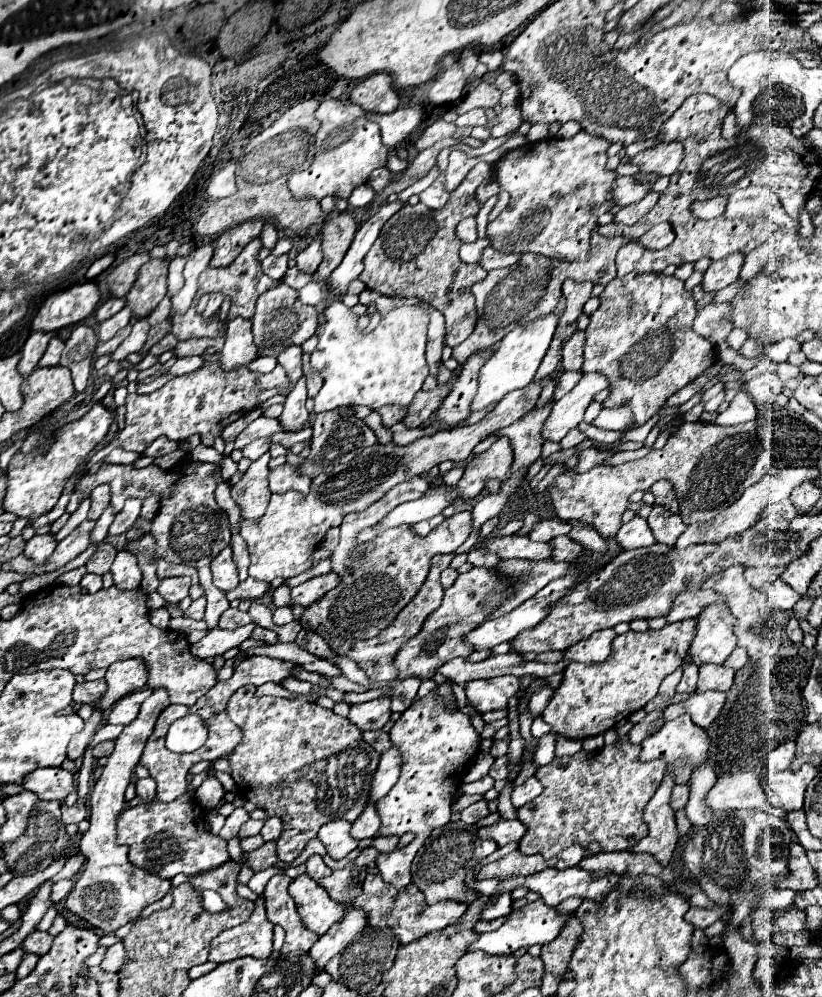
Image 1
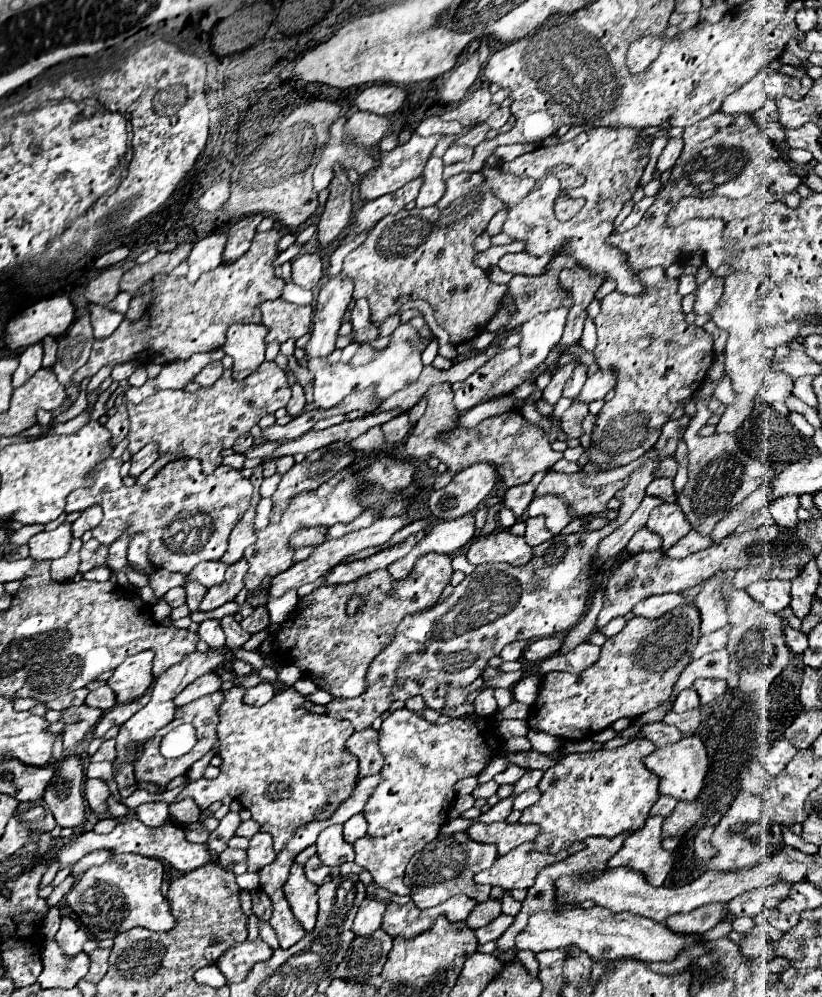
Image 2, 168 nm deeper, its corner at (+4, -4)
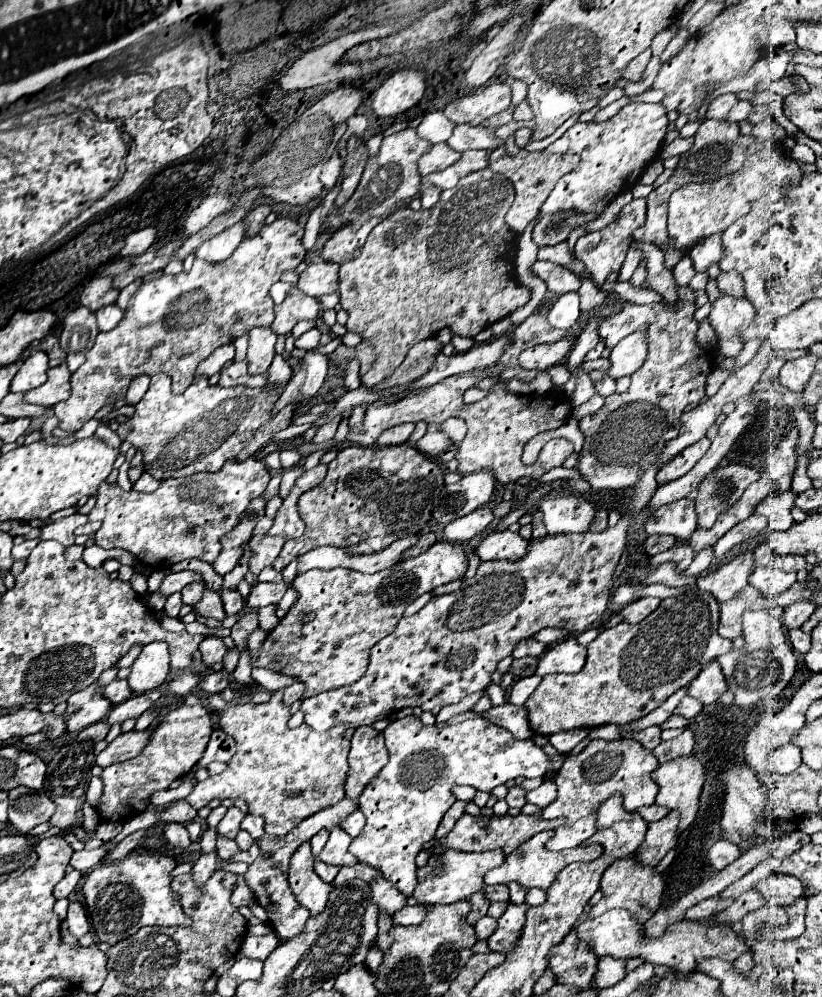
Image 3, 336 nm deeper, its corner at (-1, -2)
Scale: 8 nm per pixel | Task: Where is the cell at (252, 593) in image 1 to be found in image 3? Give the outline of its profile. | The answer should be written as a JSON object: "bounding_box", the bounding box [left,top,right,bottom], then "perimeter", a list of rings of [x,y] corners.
{"bounding_box":[223,555,249,589],"perimeter":[[[241,555],[239,565],[237,565],[231,573],[227,573],[227,575],[223,577],[223,589],[235,589],[237,583],[245,577],[247,571],[249,571],[249,555]]]}

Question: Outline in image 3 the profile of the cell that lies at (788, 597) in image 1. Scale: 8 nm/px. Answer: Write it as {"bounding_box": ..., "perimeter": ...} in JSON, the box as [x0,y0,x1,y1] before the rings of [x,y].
{"bounding_box":[749,567,797,597],"perimeter":[[[757,567],[755,573],[749,577],[749,583],[753,587],[757,587],[765,597],[775,597],[775,595],[783,593],[795,581],[797,581],[795,573],[787,573],[783,569],[775,569],[775,567]]]}

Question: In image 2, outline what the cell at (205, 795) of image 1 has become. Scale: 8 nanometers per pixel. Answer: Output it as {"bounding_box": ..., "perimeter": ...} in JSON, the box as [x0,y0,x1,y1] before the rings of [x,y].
{"bounding_box":[180,665,358,853],"perimeter":[[[282,665],[278,669],[280,681],[284,683],[282,689],[276,691],[276,695],[260,707],[246,705],[242,701],[246,689],[244,687],[232,687],[224,691],[224,703],[220,705],[220,723],[218,723],[218,737],[220,747],[218,755],[222,757],[220,775],[216,779],[200,779],[194,783],[188,783],[180,797],[192,797],[196,805],[206,811],[214,801],[222,801],[226,795],[240,801],[242,807],[250,809],[252,819],[260,823],[262,831],[272,833],[274,837],[274,853],[280,853],[286,847],[288,837],[296,833],[298,827],[310,823],[310,821],[324,821],[326,817],[332,817],[338,805],[342,805],[350,793],[354,791],[358,777],[358,757],[348,753],[346,739],[354,733],[350,723],[344,719],[334,719],[326,713],[316,715],[304,707],[306,697],[294,691],[292,683],[302,679],[302,671],[296,665]]]}

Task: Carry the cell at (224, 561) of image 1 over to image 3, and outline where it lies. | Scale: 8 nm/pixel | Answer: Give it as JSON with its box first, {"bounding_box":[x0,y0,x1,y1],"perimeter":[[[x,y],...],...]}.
{"bounding_box":[157,571,201,597],"perimeter":[[[193,571],[169,573],[169,575],[163,579],[163,583],[159,585],[159,589],[157,589],[157,591],[159,591],[161,595],[169,597],[169,595],[173,595],[173,593],[181,591],[185,585],[189,585],[189,583],[193,583],[193,581],[201,581],[201,575],[199,575],[199,573],[193,573]]]}

